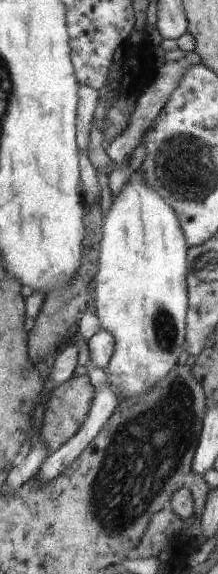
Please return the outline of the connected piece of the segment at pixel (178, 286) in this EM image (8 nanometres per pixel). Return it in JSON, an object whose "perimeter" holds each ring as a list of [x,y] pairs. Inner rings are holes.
{"perimeter":[[[135,168],[120,195],[112,198],[110,209],[103,218],[102,237],[98,246],[98,271],[92,281],[100,329],[108,331],[114,339],[114,353],[105,372],[107,382],[118,395],[119,402],[128,395],[142,395],[150,387],[158,385],[177,365],[178,357],[184,351],[188,311],[188,249],[178,215]]]}

